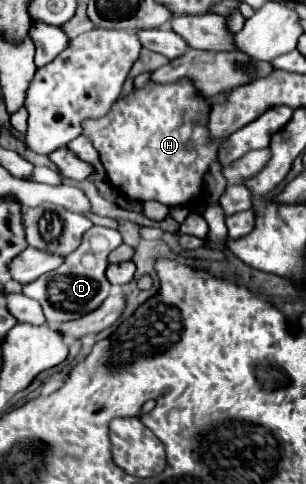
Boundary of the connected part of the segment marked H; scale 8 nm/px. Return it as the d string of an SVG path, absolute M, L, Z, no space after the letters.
M182 77L174 83L148 81L140 89L132 89L126 97L114 101L110 111L100 119L84 119L82 135L92 141L100 153L100 161L112 175L112 185L132 201L158 201L168 207L186 207L204 199L204 177L212 163L218 163L218 151L228 139L212 139L208 129L210 103L198 93L192 79Z

